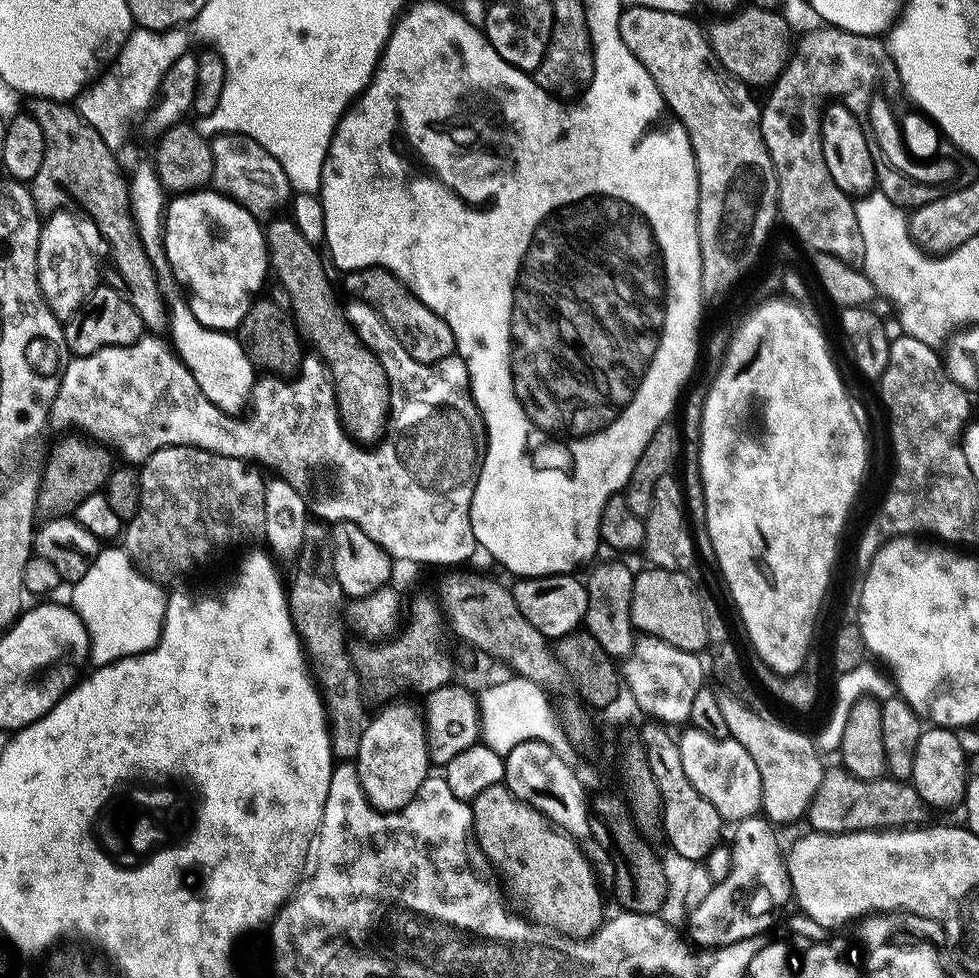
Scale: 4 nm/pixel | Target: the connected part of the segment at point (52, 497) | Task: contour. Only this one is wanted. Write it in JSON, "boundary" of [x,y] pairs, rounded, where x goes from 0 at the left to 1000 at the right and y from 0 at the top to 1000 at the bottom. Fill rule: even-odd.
{"boundary":[[[69,444],[66,450],[59,451],[45,474],[45,484],[39,487],[41,499],[37,502],[38,525],[46,533],[73,529],[78,519],[84,517],[87,509],[105,500],[116,478],[114,469],[115,463],[107,455],[93,449]]]}

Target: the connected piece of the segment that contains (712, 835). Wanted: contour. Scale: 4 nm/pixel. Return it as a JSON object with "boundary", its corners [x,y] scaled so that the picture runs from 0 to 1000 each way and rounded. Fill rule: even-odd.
{"boundary":[[[662,738],[658,745],[653,745],[652,752],[658,761],[660,776],[664,788],[671,800],[672,811],[675,812],[676,855],[682,858],[682,863],[699,879],[719,881],[727,870],[737,863],[735,854],[740,851],[742,839],[740,835],[709,808],[705,796],[701,796],[701,786],[697,783],[697,771],[689,752],[685,753],[683,745],[674,738]]]}

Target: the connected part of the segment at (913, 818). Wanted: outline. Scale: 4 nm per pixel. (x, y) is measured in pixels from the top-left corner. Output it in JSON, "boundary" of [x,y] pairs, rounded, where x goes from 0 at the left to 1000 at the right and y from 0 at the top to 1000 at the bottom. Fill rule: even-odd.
{"boundary":[[[861,783],[847,784],[842,799],[829,813],[823,829],[825,847],[831,851],[857,853],[860,851],[890,851],[892,849],[919,849],[924,845],[940,845],[950,833],[944,817],[931,801],[912,796],[882,798],[868,791]]]}

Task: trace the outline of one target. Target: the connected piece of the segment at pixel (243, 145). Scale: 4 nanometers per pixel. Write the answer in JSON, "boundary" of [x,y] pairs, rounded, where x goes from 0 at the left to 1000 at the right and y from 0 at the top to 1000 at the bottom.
{"boundary":[[[231,135],[216,140],[217,148],[217,182],[216,187],[220,195],[228,200],[242,204],[256,221],[263,223],[277,222],[286,212],[295,208],[299,199],[294,189],[292,178],[288,170],[284,170],[282,163],[273,155],[264,145],[243,135]]]}

